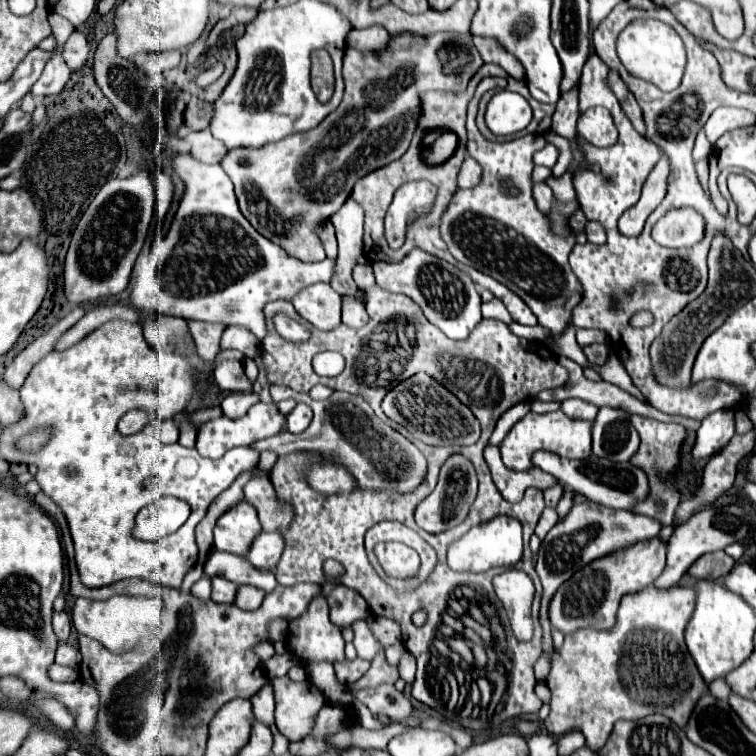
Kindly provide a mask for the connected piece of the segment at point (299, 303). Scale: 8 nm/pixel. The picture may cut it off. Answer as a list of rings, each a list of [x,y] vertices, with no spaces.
[[[312,284],[296,294],[292,300],[298,314],[340,314],[342,296],[332,286]]]

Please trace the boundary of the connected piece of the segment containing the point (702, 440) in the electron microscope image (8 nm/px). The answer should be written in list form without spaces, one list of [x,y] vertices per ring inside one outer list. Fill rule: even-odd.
[[[718,410],[704,418],[702,426],[698,428],[698,438],[694,444],[696,458],[710,458],[712,454],[720,452],[730,438],[734,436],[734,412],[732,410]]]

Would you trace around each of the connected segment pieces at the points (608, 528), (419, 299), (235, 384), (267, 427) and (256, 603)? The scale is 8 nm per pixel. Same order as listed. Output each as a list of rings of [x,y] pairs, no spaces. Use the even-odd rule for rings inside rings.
[[[576,504],[572,506],[570,514],[560,520],[548,536],[542,540],[540,550],[538,550],[538,562],[536,562],[536,572],[542,582],[542,604],[540,604],[540,624],[542,624],[542,654],[536,662],[536,680],[544,682],[550,670],[550,652],[554,650],[552,644],[552,626],[548,620],[548,604],[552,594],[564,584],[574,572],[576,566],[586,566],[588,562],[594,562],[596,558],[602,558],[604,554],[612,554],[612,550],[622,550],[624,546],[632,546],[632,542],[640,540],[650,540],[656,538],[660,532],[662,524],[656,522],[654,518],[632,514],[628,510],[612,510],[604,508],[598,504]]]
[[[412,250],[402,262],[374,262],[374,276],[378,286],[388,292],[400,292],[410,296],[424,312],[424,316],[438,326],[448,338],[456,338],[456,334],[466,334],[476,328],[482,320],[480,314],[480,294],[474,288],[474,282],[468,274],[460,272],[450,262],[444,262],[436,256],[430,256],[422,250]]]
[[[238,360],[220,362],[214,370],[214,380],[220,390],[228,390],[228,392],[250,392],[252,390],[252,382],[244,374],[244,366]]]
[[[256,402],[244,416],[244,420],[230,420],[228,416],[216,418],[216,420],[208,420],[204,424],[198,426],[198,440],[196,440],[196,448],[202,456],[206,458],[220,458],[224,456],[224,452],[228,452],[230,448],[236,446],[250,446],[256,440],[268,438],[268,436],[276,436],[286,428],[286,416],[278,410],[276,404],[264,404],[264,402]]]
[[[240,586],[234,604],[242,610],[256,610],[256,608],[260,608],[264,596],[266,596],[266,592],[256,590],[256,586]]]

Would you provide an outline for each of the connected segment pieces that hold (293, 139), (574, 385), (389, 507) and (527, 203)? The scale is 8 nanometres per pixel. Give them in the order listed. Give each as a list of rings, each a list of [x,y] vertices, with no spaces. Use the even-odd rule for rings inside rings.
[[[438,32],[432,36],[400,34],[394,40],[390,40],[386,52],[360,52],[348,48],[344,54],[344,70],[342,70],[346,84],[344,100],[328,118],[322,120],[320,126],[302,134],[292,134],[280,142],[266,144],[262,148],[230,150],[220,160],[220,166],[234,184],[234,192],[242,214],[262,236],[282,246],[288,254],[306,262],[324,260],[326,256],[318,236],[314,234],[314,226],[320,220],[332,216],[346,202],[352,186],[362,176],[390,164],[392,160],[398,160],[404,154],[404,150],[408,150],[420,116],[418,94],[428,90],[464,92],[468,80],[484,64],[482,60],[502,66],[516,80],[524,80],[524,70],[518,64],[518,60],[510,52],[506,52],[496,40],[482,36],[474,36],[472,44],[470,34],[454,34],[454,32]]]
[[[560,358],[560,364],[566,366],[570,370],[570,378],[562,388],[554,388],[554,390],[544,390],[538,394],[538,400],[566,400],[566,398],[580,398],[586,402],[592,402],[594,406],[612,406],[612,408],[622,408],[626,402],[636,400],[634,396],[630,396],[628,392],[620,390],[618,386],[604,382],[604,380],[588,380],[582,374],[580,364],[576,364],[570,358]]]
[[[292,452],[286,456],[280,456],[276,466],[270,472],[270,480],[278,492],[278,496],[282,498],[282,502],[290,502],[294,506],[296,518],[290,526],[290,530],[284,534],[286,538],[286,548],[284,554],[276,566],[276,578],[282,586],[294,586],[300,582],[312,582],[312,584],[322,584],[324,582],[324,572],[322,572],[322,564],[326,558],[334,558],[338,560],[344,568],[346,574],[340,578],[340,582],[352,590],[356,590],[368,604],[370,612],[374,616],[388,616],[396,620],[396,614],[414,614],[412,610],[412,592],[400,592],[390,588],[370,566],[368,558],[366,558],[366,550],[364,550],[364,534],[368,528],[384,522],[384,520],[396,520],[402,522],[404,526],[410,524],[410,520],[414,520],[414,512],[410,512],[410,494],[394,494],[394,492],[366,492],[366,490],[354,490],[350,494],[338,494],[338,496],[324,496],[316,490],[312,490],[306,482],[304,482],[304,470],[310,466],[310,454],[308,452]]]
[[[492,76],[484,78],[478,84],[474,100],[468,106],[468,124],[466,124],[468,126],[468,144],[466,144],[466,150],[468,150],[468,156],[478,160],[478,164],[482,166],[482,178],[480,178],[478,186],[468,188],[468,190],[458,190],[452,196],[452,202],[448,204],[448,210],[444,210],[444,214],[440,218],[440,236],[442,236],[450,254],[456,260],[492,276],[500,284],[508,286],[514,294],[518,294],[530,306],[530,310],[538,318],[538,324],[548,328],[550,336],[558,336],[570,324],[572,308],[582,298],[582,286],[576,280],[576,276],[572,274],[570,264],[568,264],[568,254],[570,254],[572,246],[576,244],[576,236],[574,236],[574,232],[570,232],[568,236],[552,234],[548,216],[542,214],[540,210],[536,210],[536,204],[534,204],[534,198],[532,198],[532,168],[534,168],[532,156],[534,156],[536,150],[544,148],[544,144],[546,144],[544,136],[528,134],[528,136],[522,136],[522,138],[516,138],[516,140],[510,140],[510,142],[490,142],[476,128],[478,100],[482,98],[484,92],[488,92],[492,88],[498,88],[498,86],[506,86],[506,80],[504,78],[492,78]],[[504,178],[512,180],[520,188],[520,194],[514,200],[510,196],[506,196],[502,186],[500,186],[500,180],[504,180]]]

